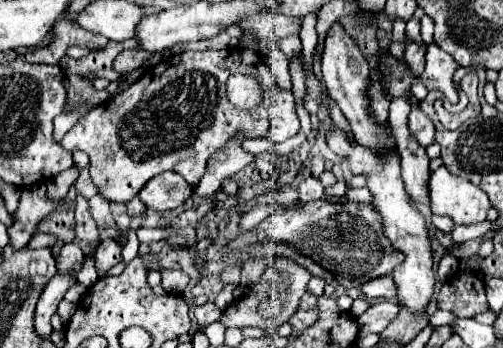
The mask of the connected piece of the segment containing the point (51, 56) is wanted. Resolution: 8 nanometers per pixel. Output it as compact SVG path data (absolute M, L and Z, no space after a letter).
M64 17L54 25L52 33L54 33L52 43L40 51L40 55L44 55L42 63L58 63L60 57L66 55L66 49L72 47L72 45L90 47L90 49L102 49L108 43L106 37L88 33L84 29L78 29L76 25L70 25L70 21L66 21Z

